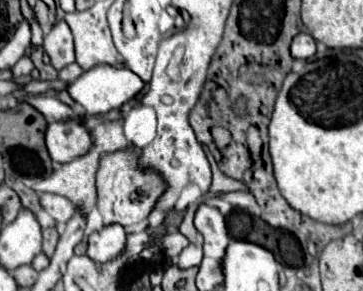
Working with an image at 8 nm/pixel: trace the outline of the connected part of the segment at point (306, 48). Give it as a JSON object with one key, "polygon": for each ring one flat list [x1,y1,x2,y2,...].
{"polygon":[[305,32,297,34,291,44,291,54,293,54,293,58,303,58,303,60,311,58,315,54,315,38]]}

